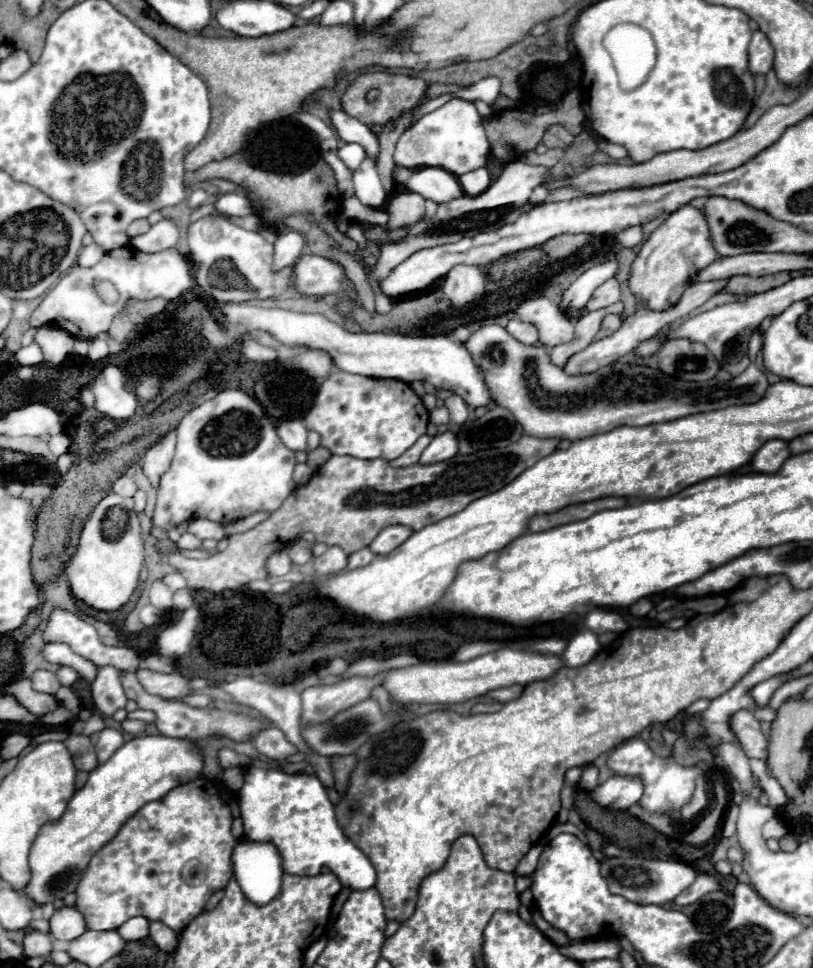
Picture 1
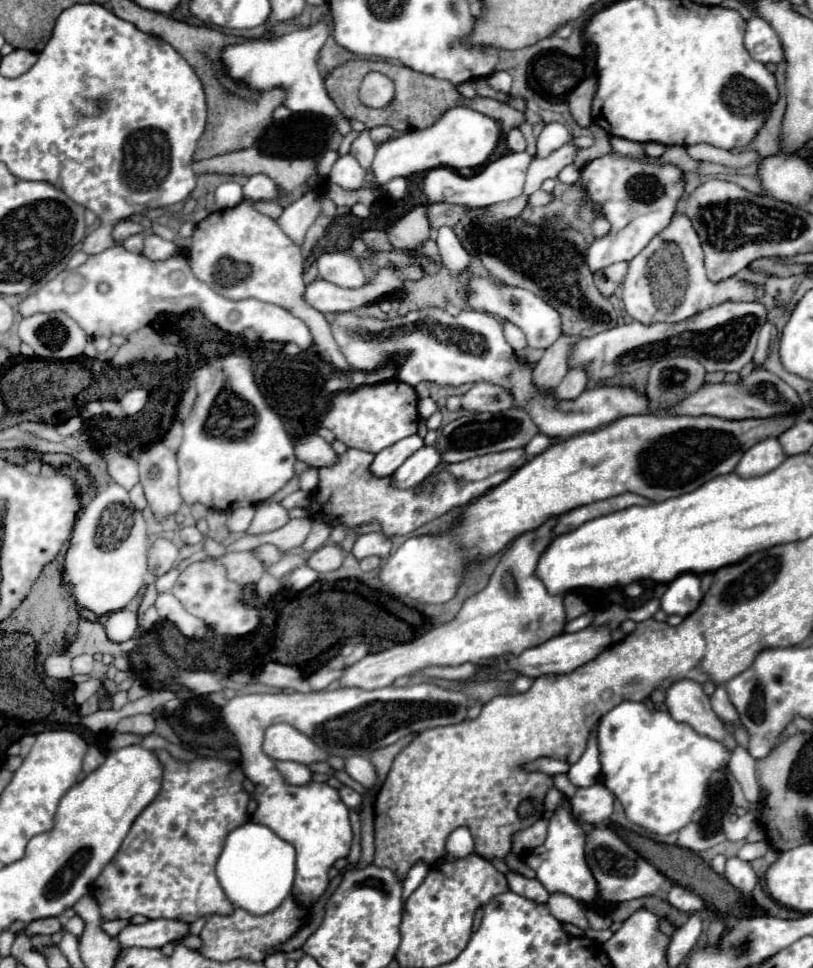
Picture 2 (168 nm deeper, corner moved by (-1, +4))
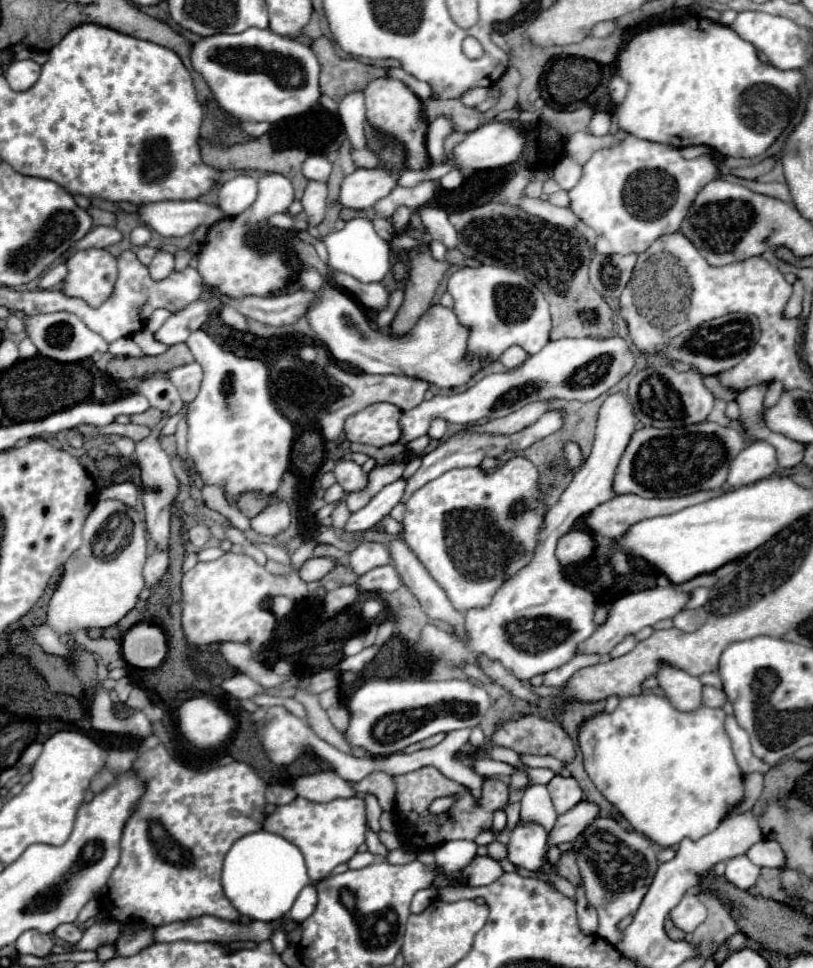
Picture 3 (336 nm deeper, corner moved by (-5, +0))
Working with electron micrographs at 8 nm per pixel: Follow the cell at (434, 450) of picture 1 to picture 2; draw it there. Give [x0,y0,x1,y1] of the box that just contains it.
[393,445,441,487]

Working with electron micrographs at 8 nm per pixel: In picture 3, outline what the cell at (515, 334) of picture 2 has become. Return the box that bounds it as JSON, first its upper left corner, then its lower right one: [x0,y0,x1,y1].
[501,347,527,369]

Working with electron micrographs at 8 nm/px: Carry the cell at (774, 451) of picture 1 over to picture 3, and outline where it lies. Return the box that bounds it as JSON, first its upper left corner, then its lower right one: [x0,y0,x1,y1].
[727,441,779,487]

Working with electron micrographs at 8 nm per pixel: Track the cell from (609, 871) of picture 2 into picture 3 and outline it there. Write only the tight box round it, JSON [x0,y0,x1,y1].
[573,817,659,945]

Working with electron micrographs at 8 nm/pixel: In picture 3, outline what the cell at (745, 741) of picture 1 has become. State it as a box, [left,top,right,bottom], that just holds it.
[703,685,725,707]

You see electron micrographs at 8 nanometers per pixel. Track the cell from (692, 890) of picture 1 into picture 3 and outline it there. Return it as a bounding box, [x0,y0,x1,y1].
[669,893,707,933]

